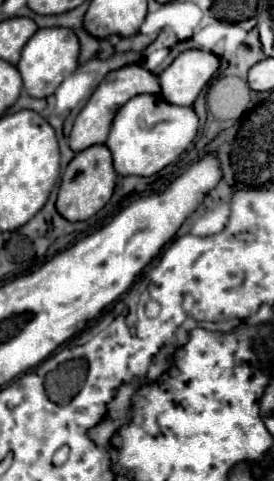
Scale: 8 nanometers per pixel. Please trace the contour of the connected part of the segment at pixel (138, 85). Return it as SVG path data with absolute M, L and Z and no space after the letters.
M128 64L120 70L106 74L106 78L98 84L94 94L88 98L86 106L80 110L80 114L74 120L74 128L72 128L72 134L70 134L70 148L74 152L82 152L88 146L104 144L106 138L108 138L108 132L110 132L110 124L112 124L118 108L122 104L126 104L136 94L160 94L158 78L150 70L146 70L140 64Z

